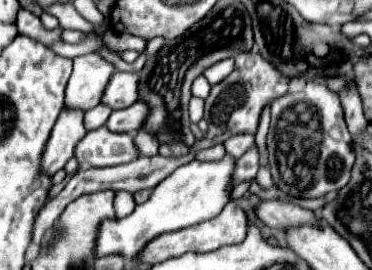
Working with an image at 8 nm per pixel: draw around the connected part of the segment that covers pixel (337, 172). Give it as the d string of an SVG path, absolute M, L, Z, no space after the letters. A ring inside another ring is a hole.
M306 82L304 90L276 98L272 102L268 156L276 186L290 196L318 198L348 184L350 168L354 164L354 152L352 136L346 128L338 94L320 82ZM310 104L318 114L310 114ZM334 128L338 128L340 138L332 138Z

